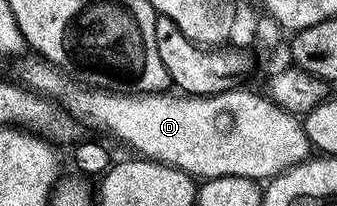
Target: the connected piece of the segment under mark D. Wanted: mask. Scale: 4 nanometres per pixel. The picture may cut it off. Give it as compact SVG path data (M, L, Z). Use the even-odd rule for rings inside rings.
M32 60L36 61L20 65L19 80L24 88L59 99L78 121L117 137L122 144L137 149L141 158L173 165L196 179L234 175L260 183L293 165L301 165L313 152L303 120L265 94L263 97L239 87L210 97L177 95L172 91L130 93L89 88L61 73L49 61Z

